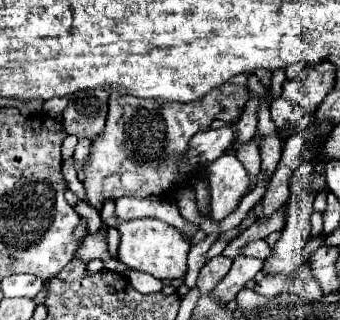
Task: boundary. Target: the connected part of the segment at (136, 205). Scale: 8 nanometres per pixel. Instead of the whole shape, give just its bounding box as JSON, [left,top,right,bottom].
[115,198,199,238]

